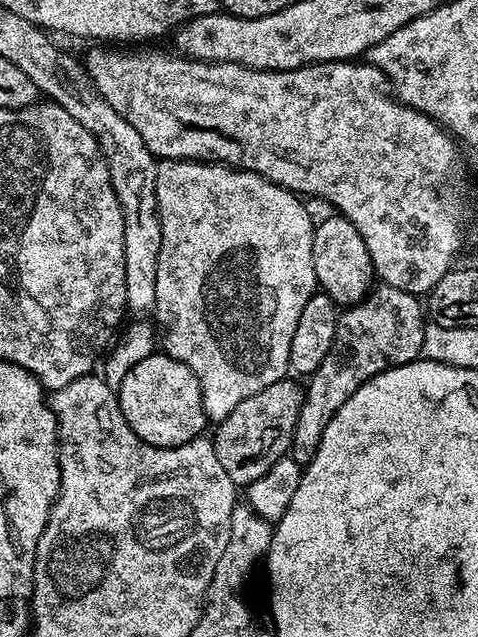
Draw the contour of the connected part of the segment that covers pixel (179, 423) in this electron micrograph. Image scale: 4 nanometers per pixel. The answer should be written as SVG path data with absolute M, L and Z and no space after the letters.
M156 351L132 367L117 386L117 396L125 423L129 423L131 430L153 447L181 447L204 436L203 428L208 428L197 375L193 375L185 363L167 356L166 352Z

